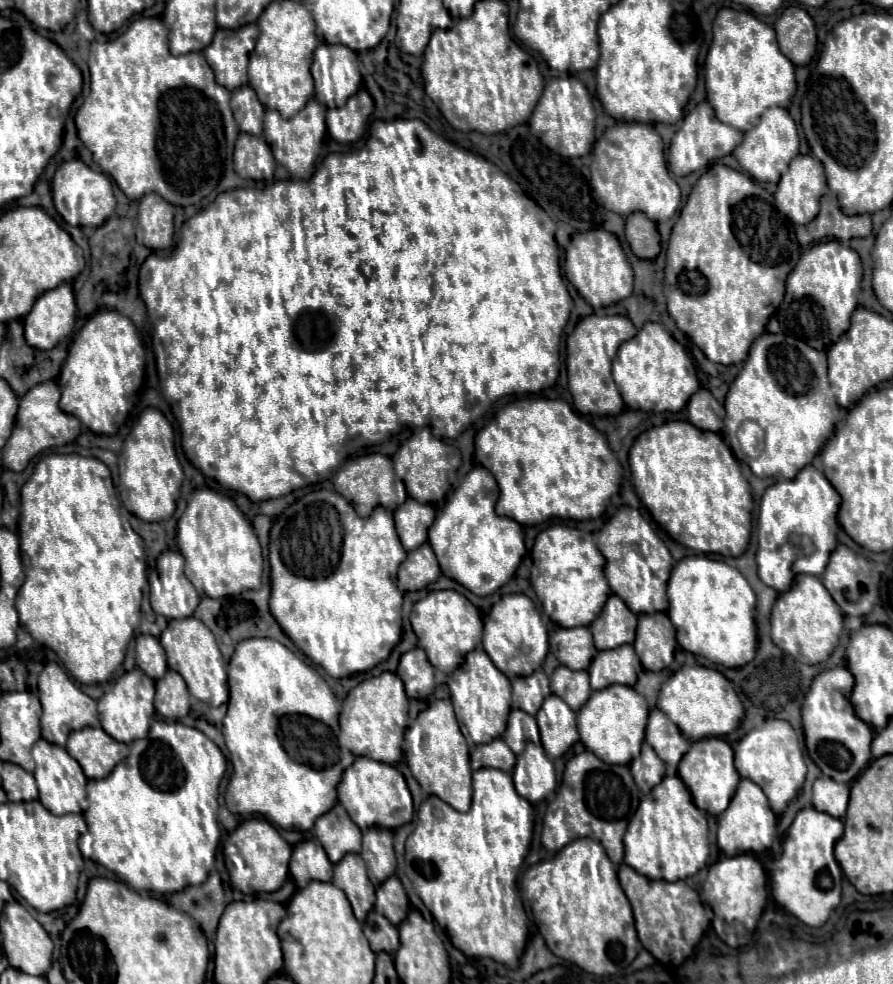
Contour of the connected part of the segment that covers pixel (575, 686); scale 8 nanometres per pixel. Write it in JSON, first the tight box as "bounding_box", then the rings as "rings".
{"bounding_box":[550,666,592,712],"rings":[[[558,666],[554,670],[554,674],[550,676],[550,690],[552,694],[564,698],[564,702],[568,702],[574,712],[578,712],[592,694],[588,674],[584,670],[568,670],[566,666]]]}

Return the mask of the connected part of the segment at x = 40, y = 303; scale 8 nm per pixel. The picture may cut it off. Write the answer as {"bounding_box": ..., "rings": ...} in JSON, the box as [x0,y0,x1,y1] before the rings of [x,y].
{"bounding_box":[24,282,74,350],"rings":[[[64,282],[34,302],[30,314],[24,318],[26,342],[38,350],[50,350],[72,332],[74,322],[74,292],[72,286]]]}

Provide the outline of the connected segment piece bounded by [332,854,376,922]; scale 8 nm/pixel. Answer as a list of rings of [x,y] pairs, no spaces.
[[[346,854],[338,864],[334,864],[334,878],[332,884],[336,884],[340,890],[346,892],[354,916],[358,922],[364,922],[366,914],[374,906],[374,884],[368,878],[366,862],[360,854]]]

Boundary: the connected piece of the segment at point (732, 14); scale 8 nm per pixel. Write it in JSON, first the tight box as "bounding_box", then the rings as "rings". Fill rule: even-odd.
{"bounding_box":[704,8,796,132],"rings":[[[722,8],[712,30],[714,38],[704,64],[708,102],[716,110],[720,122],[746,132],[756,126],[766,108],[786,108],[790,104],[790,98],[796,92],[794,64],[780,54],[774,28],[746,10]]]}

